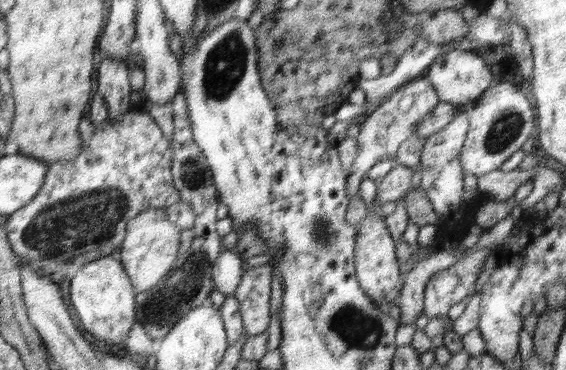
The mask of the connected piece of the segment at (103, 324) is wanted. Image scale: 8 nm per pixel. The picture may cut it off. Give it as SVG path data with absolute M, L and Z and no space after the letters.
M110 255L89 262L70 278L70 299L82 321L83 333L99 347L108 349L117 343L124 345L136 319L136 296L134 286L120 259L114 259Z

